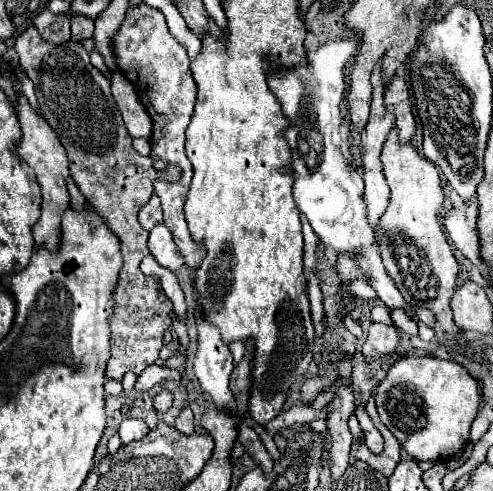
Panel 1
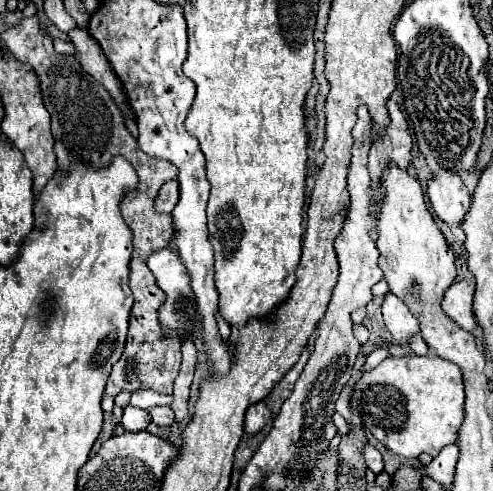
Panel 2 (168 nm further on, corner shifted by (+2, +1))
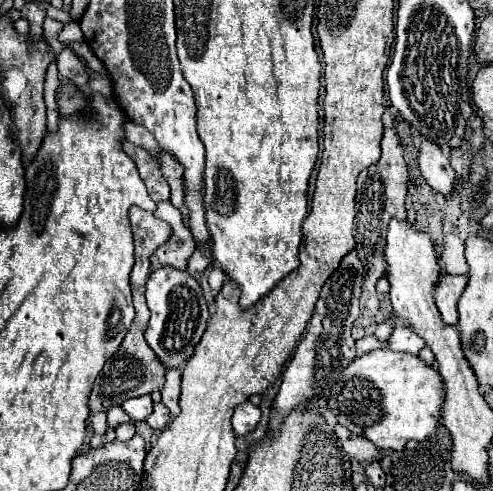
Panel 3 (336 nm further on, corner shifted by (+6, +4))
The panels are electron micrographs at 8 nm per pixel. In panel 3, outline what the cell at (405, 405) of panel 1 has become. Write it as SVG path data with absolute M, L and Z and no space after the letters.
M376 349L362 357L352 359L350 365L342 369L340 379L330 387L328 409L338 417L338 423L348 427L354 435L362 435L370 439L378 449L402 451L410 439L424 441L430 433L434 433L434 429L440 423L442 401L444 401L444 389L438 371L434 367L426 365L420 357L414 357L410 353Z

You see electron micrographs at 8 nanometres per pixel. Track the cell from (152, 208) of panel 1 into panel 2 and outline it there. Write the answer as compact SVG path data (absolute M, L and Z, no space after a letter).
M170 180L160 188L160 192L154 200L154 210L158 214L170 214L176 202L178 202L178 182Z

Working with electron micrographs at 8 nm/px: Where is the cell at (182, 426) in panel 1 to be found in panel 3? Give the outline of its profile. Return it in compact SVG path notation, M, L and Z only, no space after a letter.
M168 369L164 389L160 391L162 393L162 403L168 407L172 419L180 413L180 405L178 405L178 399L180 399L180 373L182 373L180 369Z

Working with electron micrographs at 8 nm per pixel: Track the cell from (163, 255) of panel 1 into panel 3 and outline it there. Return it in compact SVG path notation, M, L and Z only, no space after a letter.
M158 269L146 283L146 303L150 309L150 321L146 327L148 345L166 369L182 367L186 359L194 355L194 347L198 345L210 317L198 281L188 271Z

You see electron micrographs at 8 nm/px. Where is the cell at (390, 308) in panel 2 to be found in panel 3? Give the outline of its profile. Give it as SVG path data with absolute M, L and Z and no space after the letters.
M406 327L394 331L388 341L390 341L390 349L394 349L394 351L404 351L404 353L410 353L410 355L418 355L420 349L426 345L422 337L418 337L416 333L412 333L412 331L406 329Z

